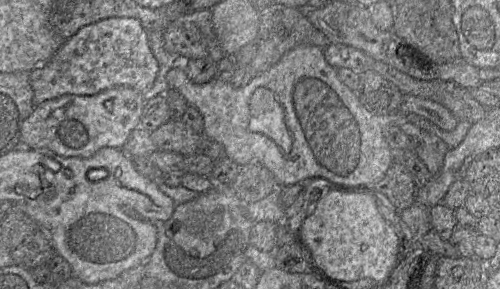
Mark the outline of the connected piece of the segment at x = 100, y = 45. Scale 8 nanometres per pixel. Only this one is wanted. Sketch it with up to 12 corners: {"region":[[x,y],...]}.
{"region":[[135,18],[80,28],[29,73],[33,106],[126,86],[159,64]]}

